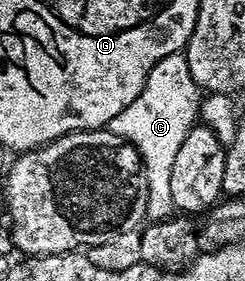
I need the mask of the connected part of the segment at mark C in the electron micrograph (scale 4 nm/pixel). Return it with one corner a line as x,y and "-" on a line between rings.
176,51
154,65
139,97
135,97
135,101
131,101
131,105
127,105
127,109
123,109
123,113
119,113
119,117
115,117
108,125
108,130
120,139
126,139
141,154
141,164
145,166
149,186
146,220
164,220
174,214
171,168
175,166
175,156
183,145
183,137
187,137
187,133
198,122
202,98
203,92
191,77
184,54

